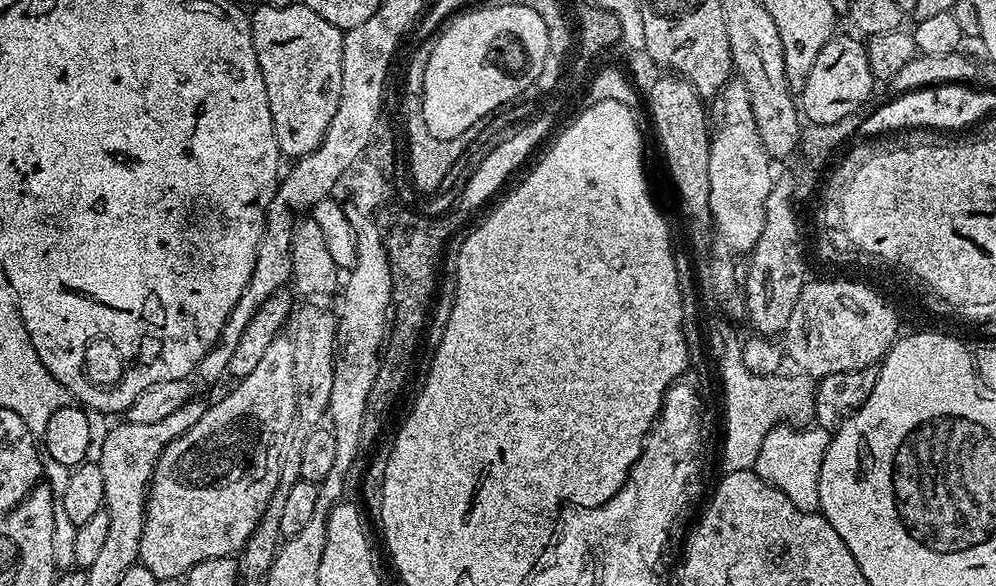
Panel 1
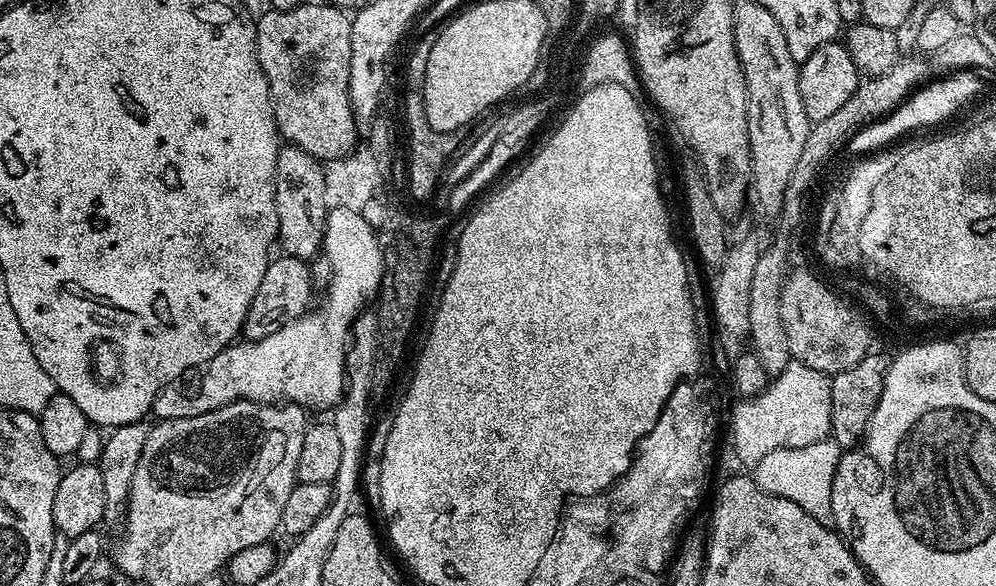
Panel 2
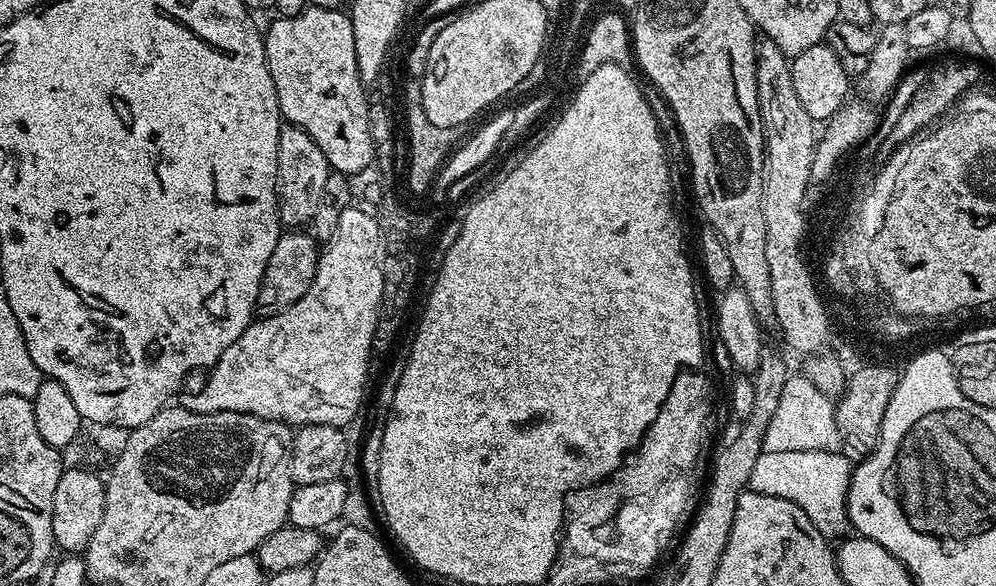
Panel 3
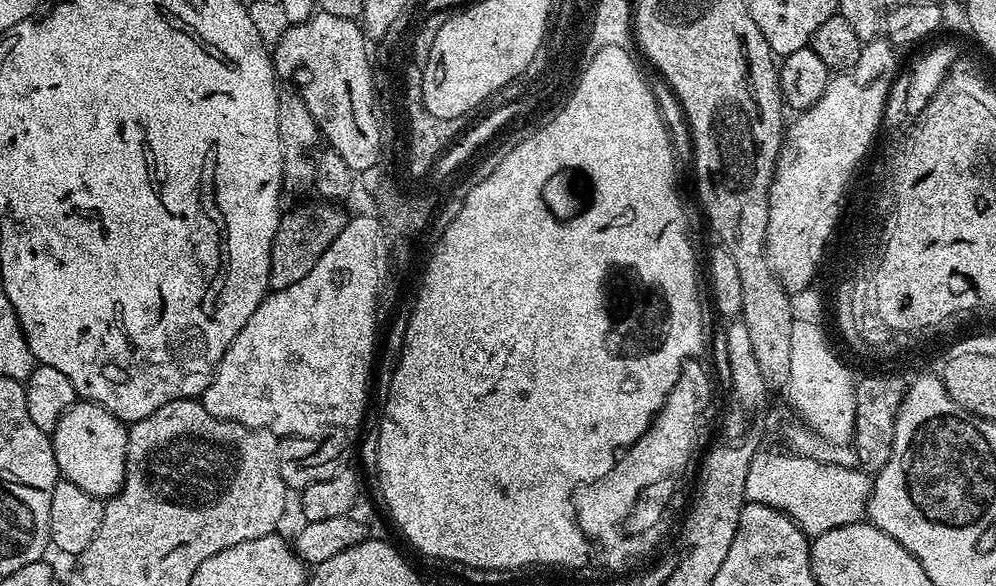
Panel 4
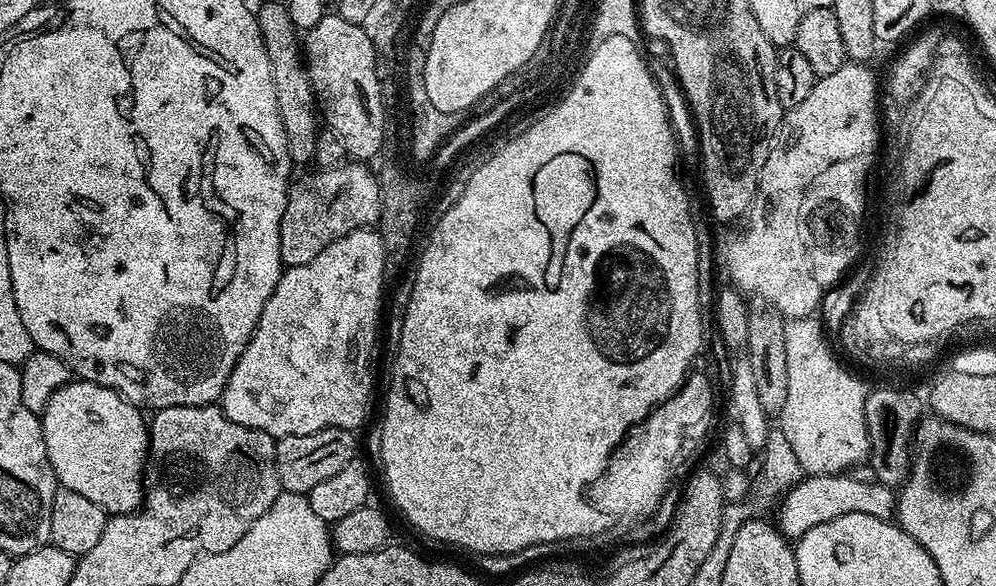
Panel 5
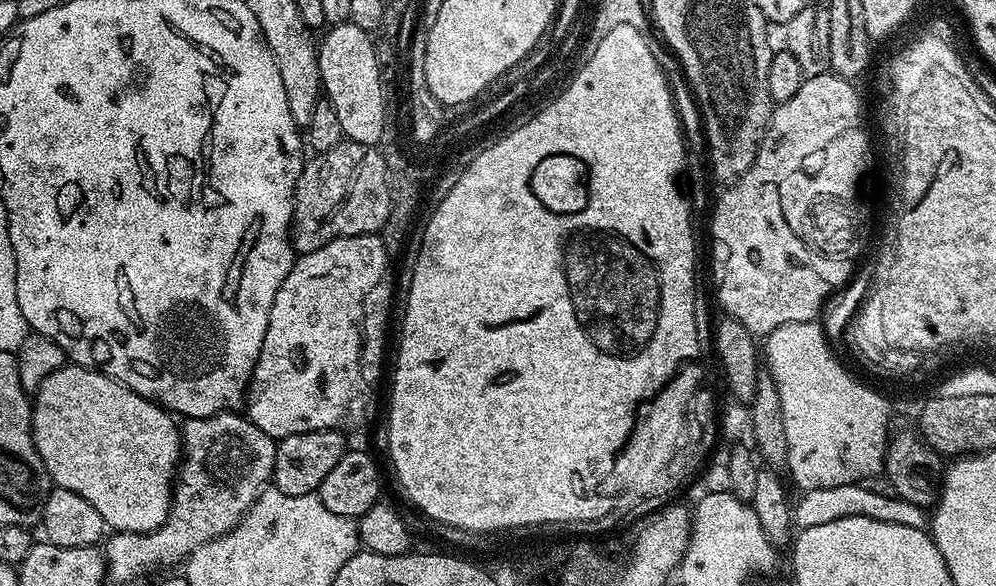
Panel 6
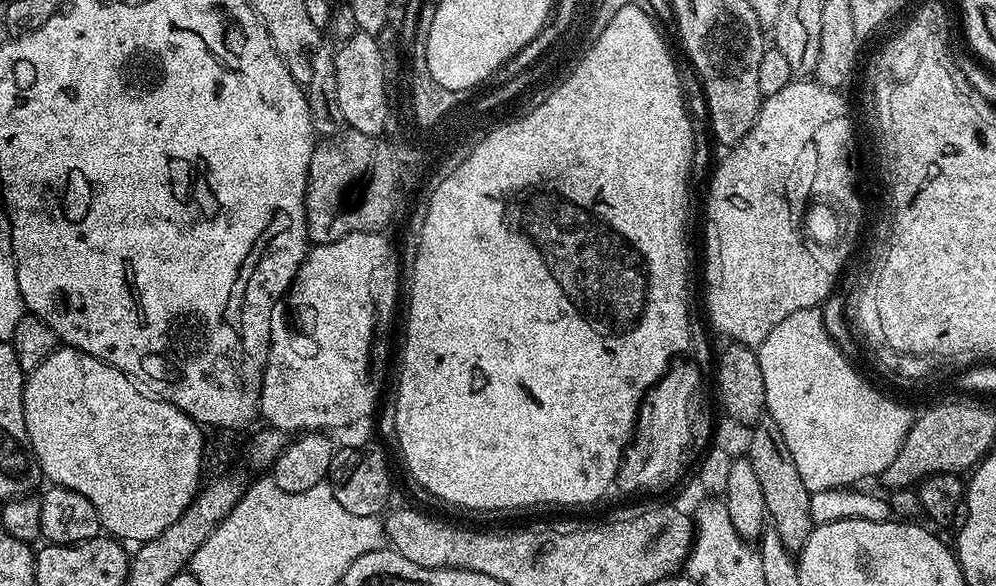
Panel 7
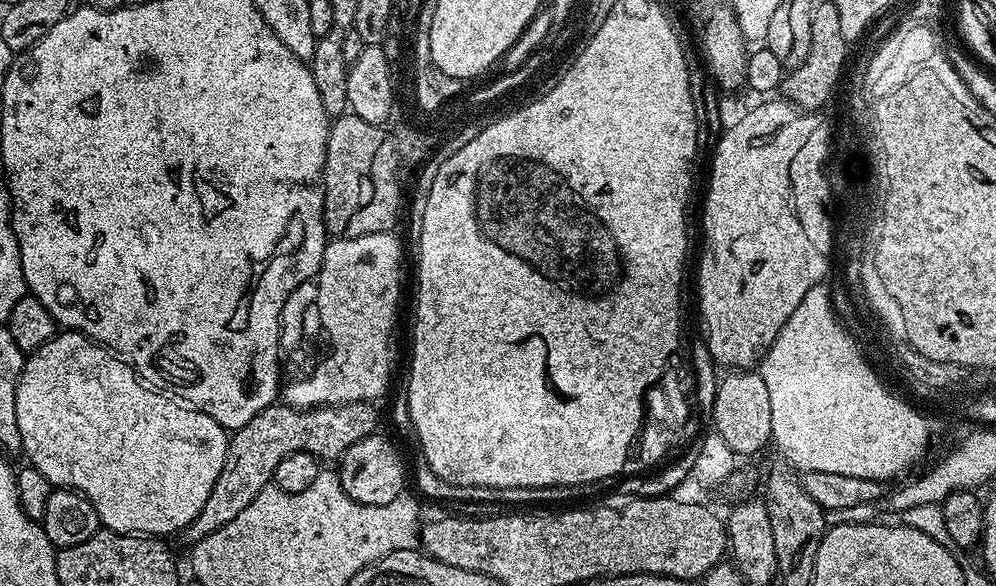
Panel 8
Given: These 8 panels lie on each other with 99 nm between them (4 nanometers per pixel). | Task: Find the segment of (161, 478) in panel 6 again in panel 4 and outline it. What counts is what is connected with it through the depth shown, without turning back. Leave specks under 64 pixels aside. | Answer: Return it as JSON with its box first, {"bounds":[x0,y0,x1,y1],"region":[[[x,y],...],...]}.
{"bounds":[51,400,128,498],"region":[[[80,400],[73,404],[51,433],[54,458],[61,477],[74,486],[82,486],[86,494],[111,498],[124,484],[124,465],[128,455],[128,428],[120,417],[110,414],[100,404]]]}

